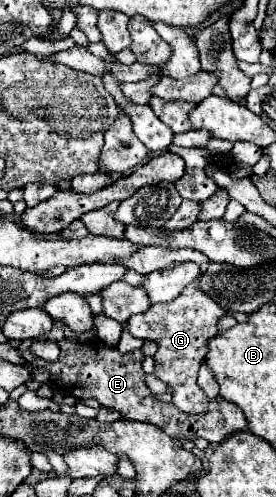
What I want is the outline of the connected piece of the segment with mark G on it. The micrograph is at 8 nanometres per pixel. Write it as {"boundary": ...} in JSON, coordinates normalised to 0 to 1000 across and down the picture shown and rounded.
{"boundary":[[[688,569],[638,602],[609,610],[543,614],[536,626],[478,634],[464,646],[464,666],[486,678],[543,682],[572,690],[572,710],[558,714],[565,726],[565,759],[609,771],[623,787],[623,811],[674,831],[739,831],[754,815],[754,799],[710,775],[725,730],[746,714],[746,682],[775,678],[783,650],[819,626],[790,618],[746,590],[732,590],[703,569]]]}

